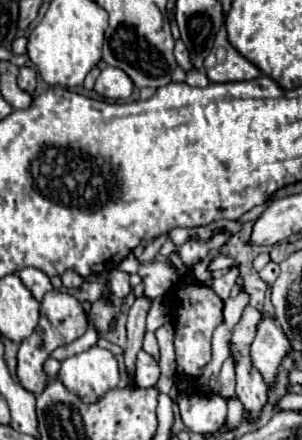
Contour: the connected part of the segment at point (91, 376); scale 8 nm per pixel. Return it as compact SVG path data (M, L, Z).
M94 345L78 355L64 359L58 379L66 385L68 391L92 403L108 389L116 387L120 375L116 357L108 349Z

